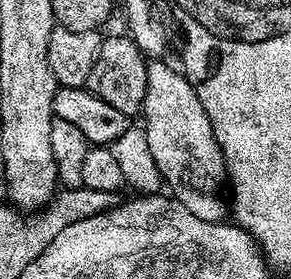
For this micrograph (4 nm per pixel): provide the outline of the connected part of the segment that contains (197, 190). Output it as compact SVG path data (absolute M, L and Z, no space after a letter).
M164 60L148 62L146 96L142 107L142 128L150 143L154 164L158 164L158 172L166 186L169 186L167 189L171 197L190 208L198 220L215 223L225 221L230 206L225 195L224 198L220 195L226 190L222 148L218 148L214 128L210 128L210 116L206 116L206 108L202 108L198 92L194 92L188 79L177 67L175 70L166 63Z

